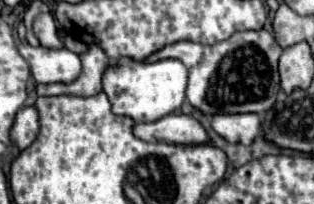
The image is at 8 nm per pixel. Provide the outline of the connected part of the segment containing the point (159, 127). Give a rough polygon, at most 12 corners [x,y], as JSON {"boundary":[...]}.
{"boundary":[[183,113],[137,123],[143,141],[211,143],[205,127]]}

